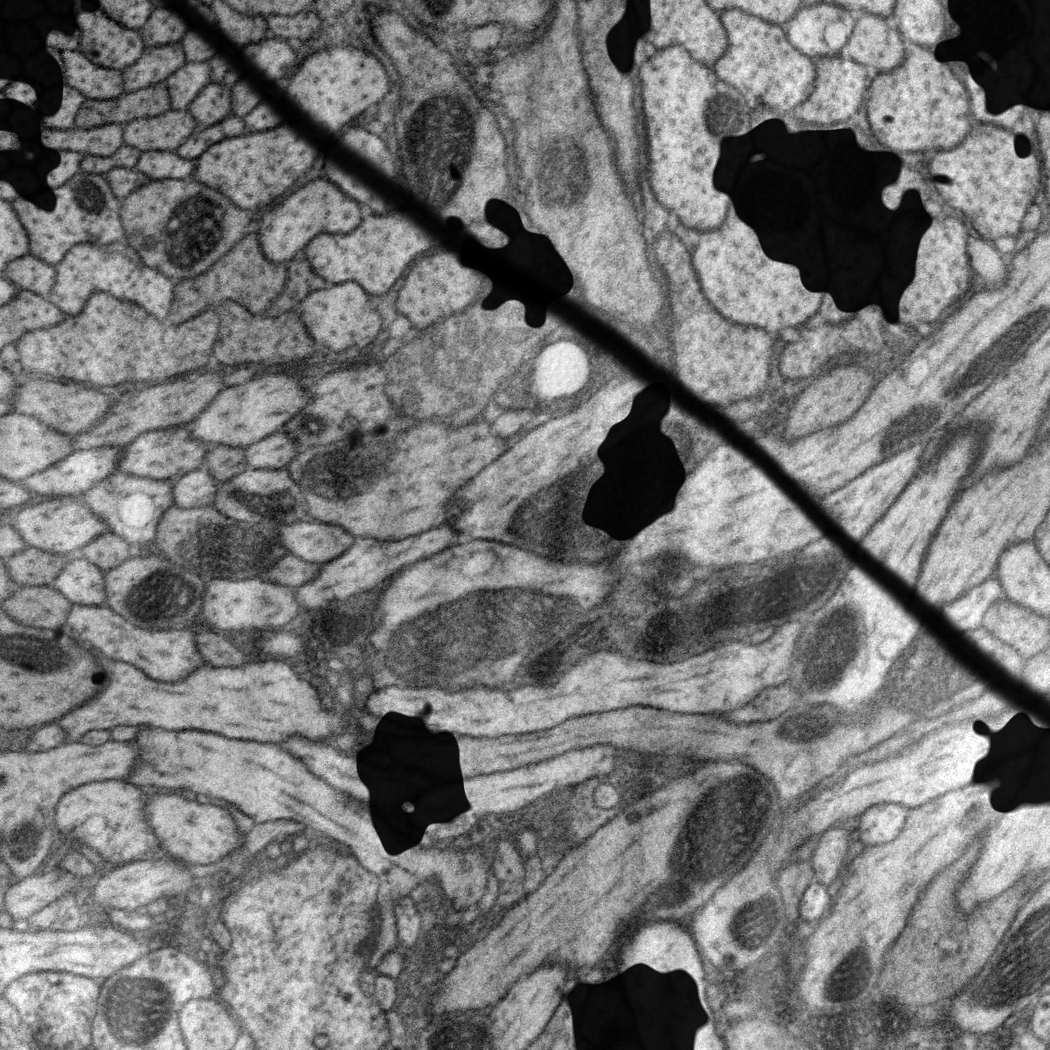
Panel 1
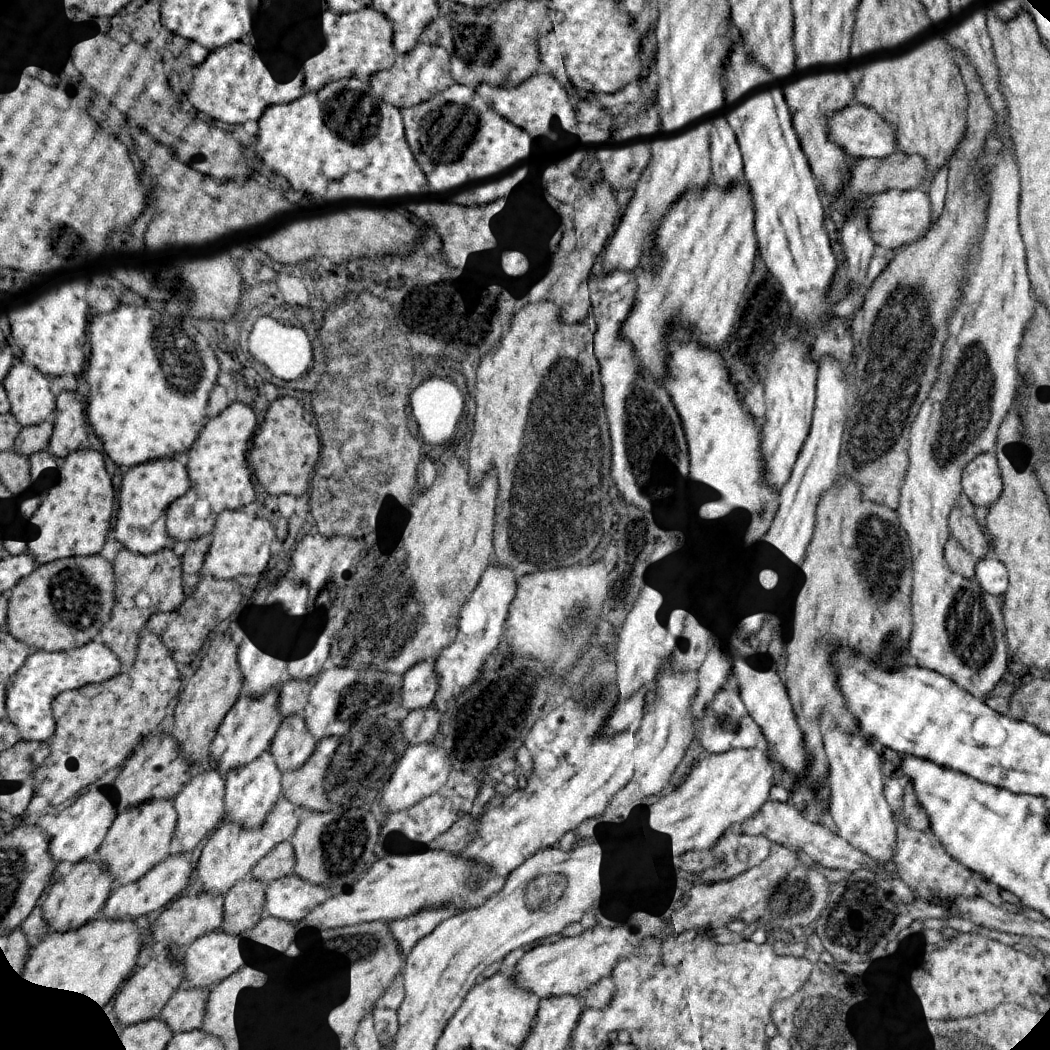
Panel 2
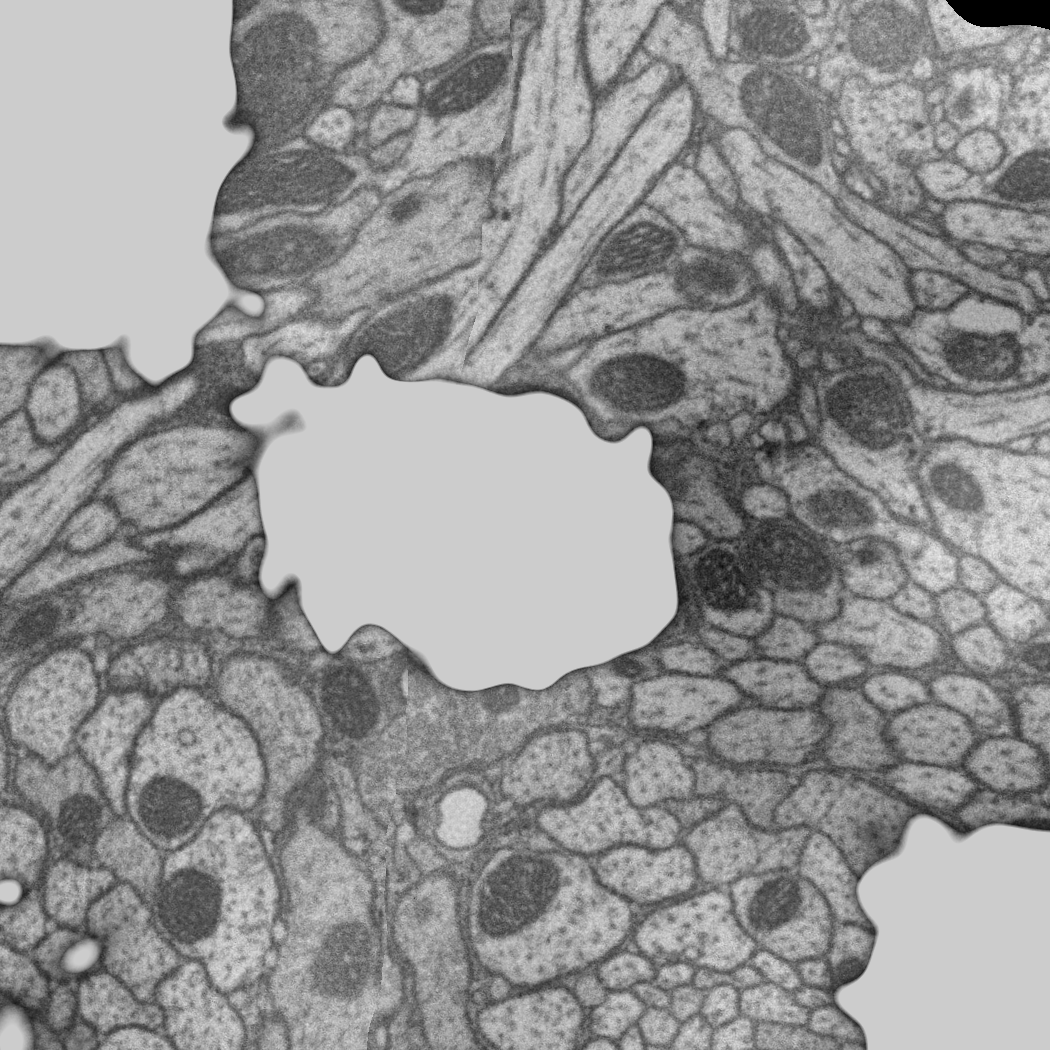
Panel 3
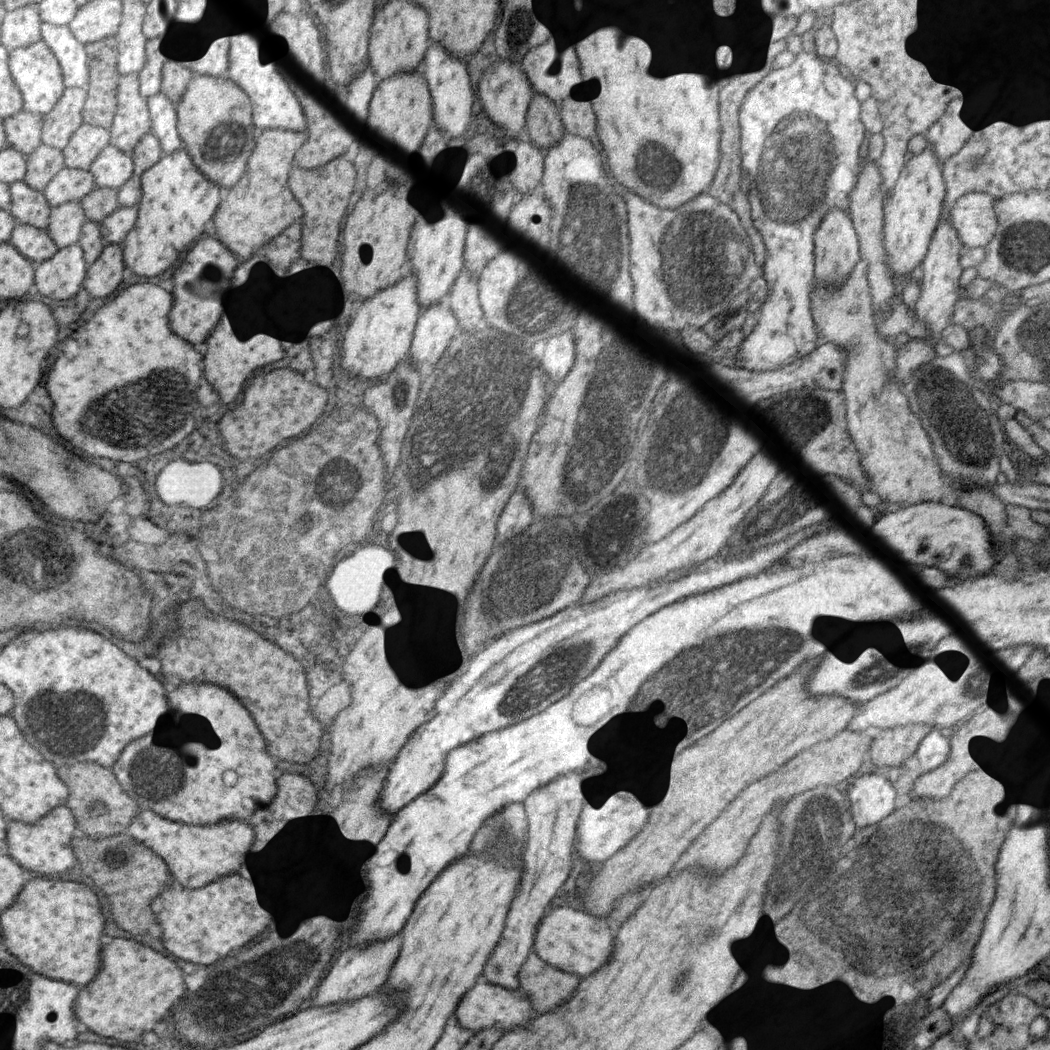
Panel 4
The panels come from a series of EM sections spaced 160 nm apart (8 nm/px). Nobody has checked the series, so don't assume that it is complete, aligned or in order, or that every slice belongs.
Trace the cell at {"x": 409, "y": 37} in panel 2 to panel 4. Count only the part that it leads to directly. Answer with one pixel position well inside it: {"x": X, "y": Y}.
{"x": 46, "y": 846}

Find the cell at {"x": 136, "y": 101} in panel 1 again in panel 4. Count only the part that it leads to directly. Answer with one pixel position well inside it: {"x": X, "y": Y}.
{"x": 101, "y": 92}

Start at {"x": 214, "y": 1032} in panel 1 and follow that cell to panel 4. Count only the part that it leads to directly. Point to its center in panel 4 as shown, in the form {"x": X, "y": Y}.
{"x": 970, "y": 217}

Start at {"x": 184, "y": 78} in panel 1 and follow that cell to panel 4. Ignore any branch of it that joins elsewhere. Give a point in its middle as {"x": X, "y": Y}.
{"x": 84, "y": 145}

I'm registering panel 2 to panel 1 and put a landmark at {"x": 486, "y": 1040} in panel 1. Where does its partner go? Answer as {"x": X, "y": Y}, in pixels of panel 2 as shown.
{"x": 873, "y": 896}

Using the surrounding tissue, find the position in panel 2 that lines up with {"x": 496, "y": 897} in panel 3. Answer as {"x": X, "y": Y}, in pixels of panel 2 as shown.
{"x": 172, "y": 331}

